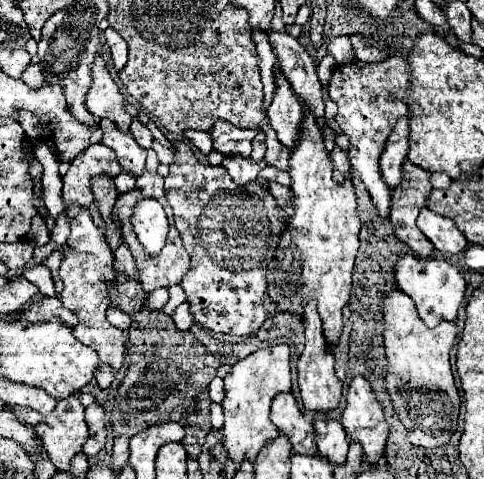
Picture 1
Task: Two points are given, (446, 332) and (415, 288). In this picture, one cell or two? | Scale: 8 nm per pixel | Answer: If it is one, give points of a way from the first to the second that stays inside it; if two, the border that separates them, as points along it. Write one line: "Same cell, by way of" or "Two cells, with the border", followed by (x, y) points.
Two cells, with the border (397, 289), (400, 289), (414, 301), (418, 316), (420, 316), (422, 322), (428, 328), (436, 327), (440, 322), (445, 322)

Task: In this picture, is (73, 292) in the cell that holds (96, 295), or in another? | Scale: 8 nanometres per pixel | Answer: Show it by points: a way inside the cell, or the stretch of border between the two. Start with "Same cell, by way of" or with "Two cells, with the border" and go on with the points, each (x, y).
Same cell, by way of (84, 293)

